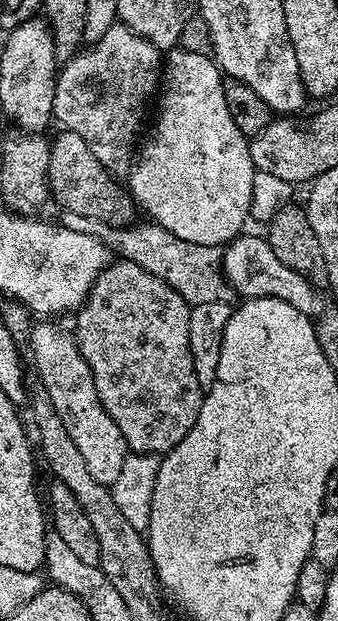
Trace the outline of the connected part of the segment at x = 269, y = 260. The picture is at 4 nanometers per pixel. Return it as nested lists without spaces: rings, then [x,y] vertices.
[[[241,234],[227,245],[223,251],[223,270],[225,278],[230,285],[231,291],[240,298],[251,298],[254,296],[265,296],[266,298],[278,298],[283,304],[289,304],[293,312],[301,312],[311,317],[312,291],[314,285],[298,270],[290,270],[278,259],[278,254],[270,250],[267,239],[263,235],[248,236]]]

